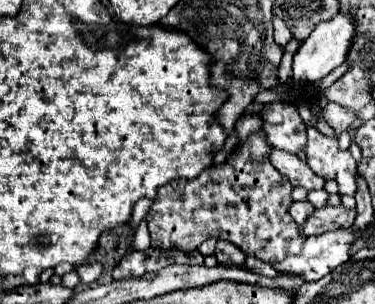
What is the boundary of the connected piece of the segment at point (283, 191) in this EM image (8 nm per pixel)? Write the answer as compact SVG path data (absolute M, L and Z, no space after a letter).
M258 130L238 144L226 162L208 166L192 180L176 178L162 186L146 218L152 248L194 252L204 240L216 238L232 242L244 254L268 264L300 254L306 238L288 214L292 184L270 164L268 152L272 146L264 138L264 130Z

